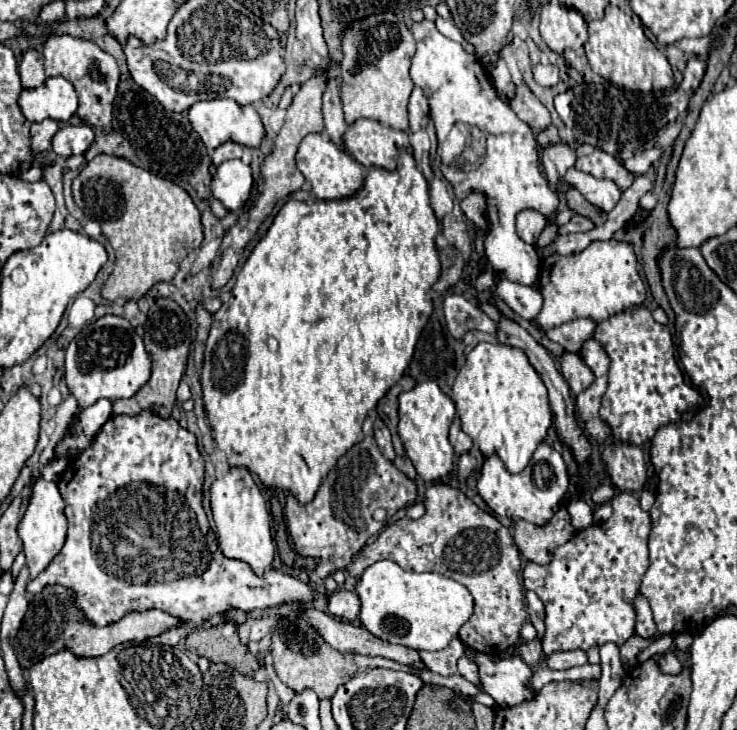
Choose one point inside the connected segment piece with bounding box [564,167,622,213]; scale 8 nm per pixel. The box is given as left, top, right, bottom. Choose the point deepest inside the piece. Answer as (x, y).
(602, 193)

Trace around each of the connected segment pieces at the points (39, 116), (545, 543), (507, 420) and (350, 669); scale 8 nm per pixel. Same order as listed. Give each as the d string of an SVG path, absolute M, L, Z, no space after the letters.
M50 77L44 87L22 91L18 103L24 117L32 123L44 119L68 123L78 111L78 93L68 79Z
M562 507L554 513L554 517L544 525L536 527L528 521L516 519L512 525L512 537L520 549L520 553L534 563L550 563L552 551L574 535L574 527L570 525L570 515Z
M478 343L476 349L468 353L466 365L452 385L452 401L462 431L472 437L484 457L498 455L510 473L520 473L528 465L552 425L548 391L540 375L520 349L502 343Z
M280 617L282 621L276 623L274 631L272 631L272 643L270 643L270 655L274 659L274 669L280 677L282 683L286 683L290 689L294 689L296 693L302 689L314 689L316 695L320 699L332 699L336 689L340 685L344 685L356 671L360 669L368 669L368 667L386 667L386 669L394 669L394 671L406 671L406 673L414 673L418 675L424 683L434 683L434 685L442 685L442 687L450 687L456 693L462 693L464 697L476 697L480 693L480 689L466 681L462 675L450 675L450 677L442 677L434 671L430 671L426 665L422 669L412 667L412 665L400 665L392 659L384 659L384 657L366 657L366 655L356 655L356 653L342 653L332 649L322 635L304 619L304 617Z

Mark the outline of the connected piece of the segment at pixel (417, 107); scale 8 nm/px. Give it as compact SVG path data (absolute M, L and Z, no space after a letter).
M414 87L410 95L410 105L408 105L408 115L410 115L410 131L420 131L428 125L430 121L430 107L424 91L420 87Z

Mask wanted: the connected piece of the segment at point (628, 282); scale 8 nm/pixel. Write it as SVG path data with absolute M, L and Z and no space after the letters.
M594 241L582 253L576 255L554 255L542 261L538 289L544 297L544 307L536 317L544 331L550 331L576 317L590 317L601 322L604 319L642 305L646 299L646 287L636 271L636 255L628 243L620 241Z

